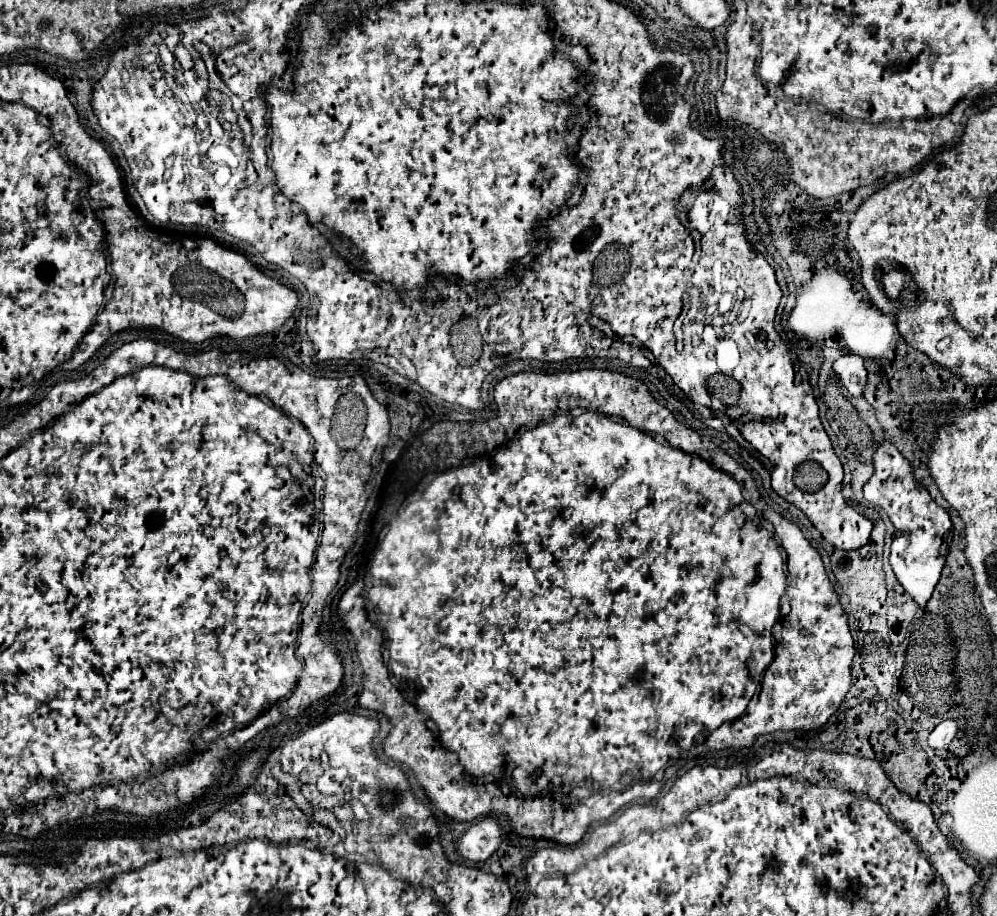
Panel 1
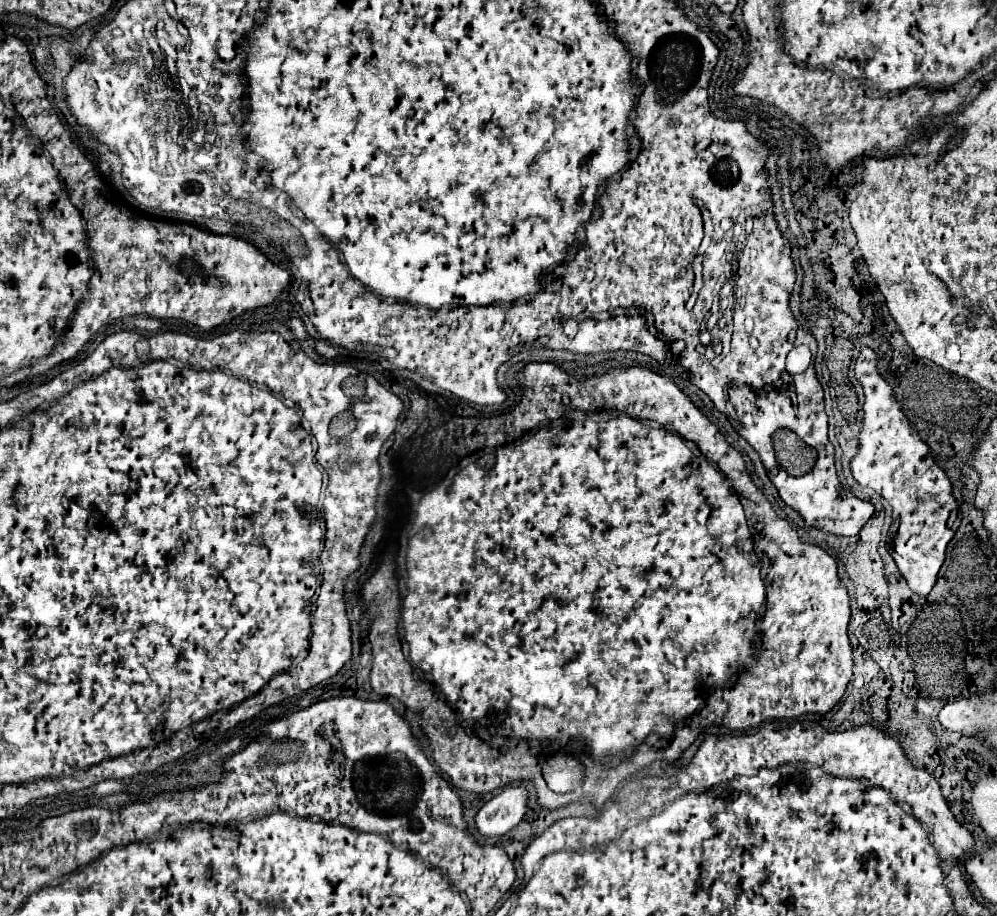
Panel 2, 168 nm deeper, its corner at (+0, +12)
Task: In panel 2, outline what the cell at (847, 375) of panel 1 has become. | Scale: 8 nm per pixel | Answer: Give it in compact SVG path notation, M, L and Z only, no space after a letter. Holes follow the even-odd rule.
M861 350L855 362L855 374L865 390L865 404L859 450L851 460L851 474L861 486L869 486L889 500L893 508L893 526L899 526L891 540L891 556L909 588L919 596L927 596L935 586L937 574L945 562L947 544L961 522L951 480L947 472L933 462L929 446L925 446L917 430L913 430L893 390L877 372L875 350Z

